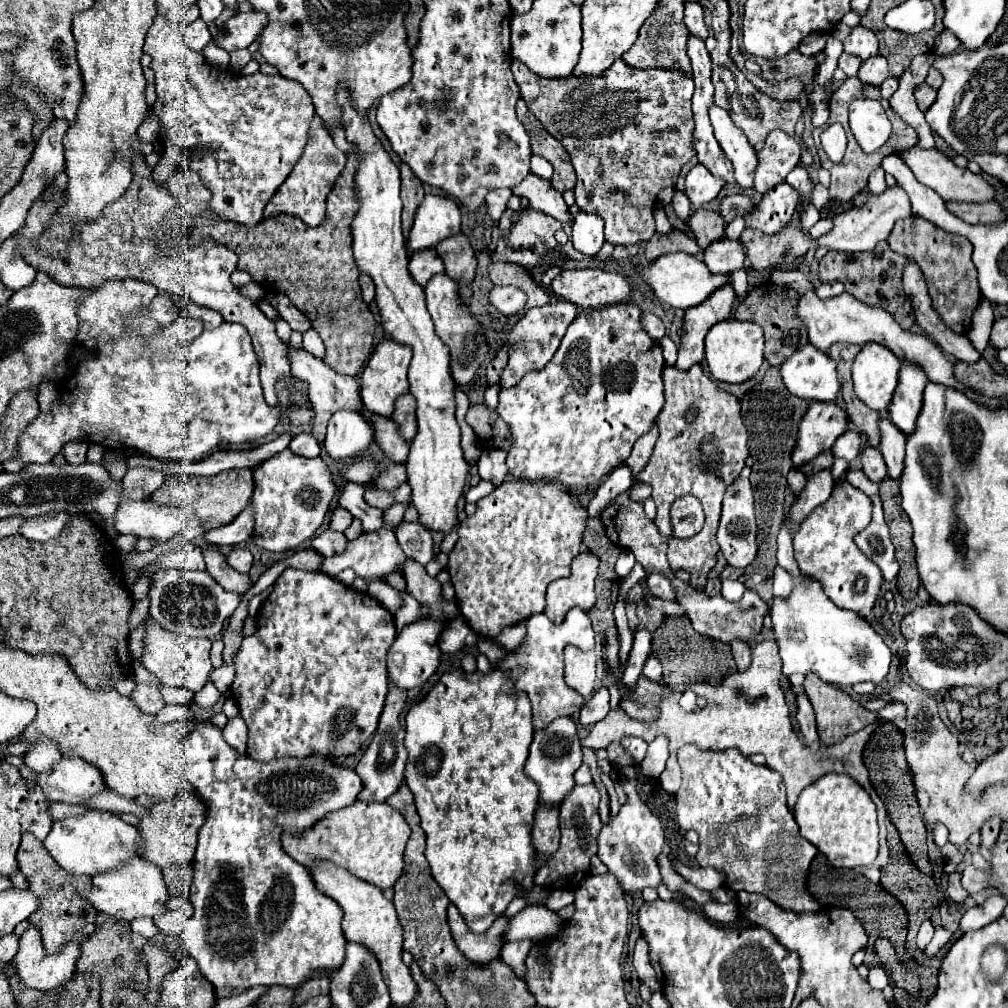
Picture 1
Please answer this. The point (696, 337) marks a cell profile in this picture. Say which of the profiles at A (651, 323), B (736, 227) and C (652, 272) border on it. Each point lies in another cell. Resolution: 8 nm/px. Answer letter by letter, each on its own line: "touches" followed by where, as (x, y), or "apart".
A: apart
B: apart
C: touches (707, 297)

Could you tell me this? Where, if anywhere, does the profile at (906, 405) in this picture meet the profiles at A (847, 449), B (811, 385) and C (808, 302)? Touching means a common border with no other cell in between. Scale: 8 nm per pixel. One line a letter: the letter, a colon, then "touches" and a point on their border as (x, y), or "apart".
A: apart
B: apart
C: touches (919, 366)

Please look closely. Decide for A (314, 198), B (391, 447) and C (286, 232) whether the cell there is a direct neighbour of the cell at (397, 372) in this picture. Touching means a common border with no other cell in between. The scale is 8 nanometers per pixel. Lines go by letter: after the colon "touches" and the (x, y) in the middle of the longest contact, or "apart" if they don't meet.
A: apart
B: touches (381, 415)
C: touches (367, 359)

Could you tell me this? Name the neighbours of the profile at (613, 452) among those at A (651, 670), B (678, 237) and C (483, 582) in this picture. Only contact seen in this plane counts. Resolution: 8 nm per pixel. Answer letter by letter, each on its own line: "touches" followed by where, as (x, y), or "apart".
A: apart
B: apart
C: touches (540, 482)

